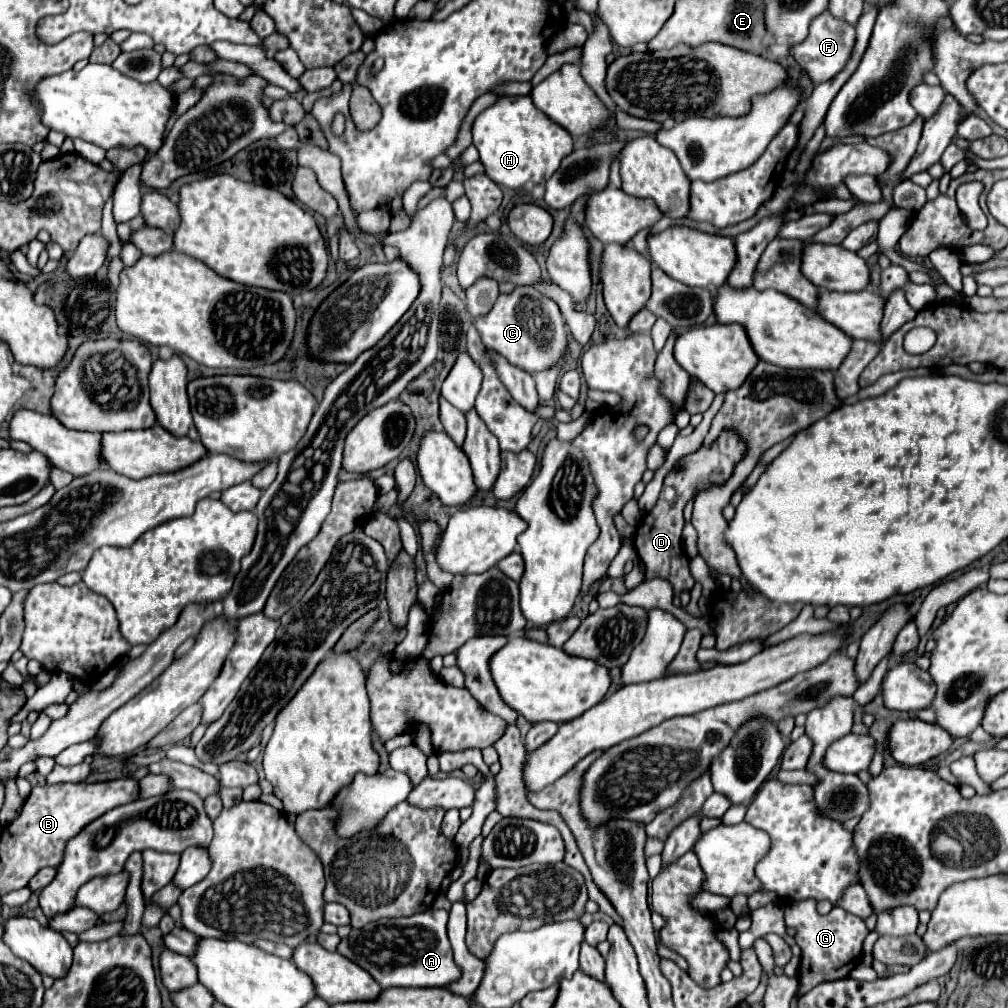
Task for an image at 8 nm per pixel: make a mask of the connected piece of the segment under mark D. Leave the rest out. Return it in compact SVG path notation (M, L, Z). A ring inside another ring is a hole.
M670 471L664 479L664 487L662 493L658 497L658 503L654 505L654 509L650 511L650 515L646 515L636 531L636 551L640 555L640 559L646 565L646 575L644 579L666 579L672 589L674 595L678 597L682 591L690 591L694 585L694 579L688 571L688 557L682 549L682 527L684 527L684 505L690 501L692 491L698 487L698 477L692 475L692 471L682 471L682 473L674 473Z

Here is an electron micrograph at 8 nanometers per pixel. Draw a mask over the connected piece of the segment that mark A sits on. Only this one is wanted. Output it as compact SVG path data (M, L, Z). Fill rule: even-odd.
M428 909L412 917L374 921L362 929L352 929L336 947L340 955L366 969L382 989L390 987L444 987L460 977L454 965L450 941L446 937L446 909Z

